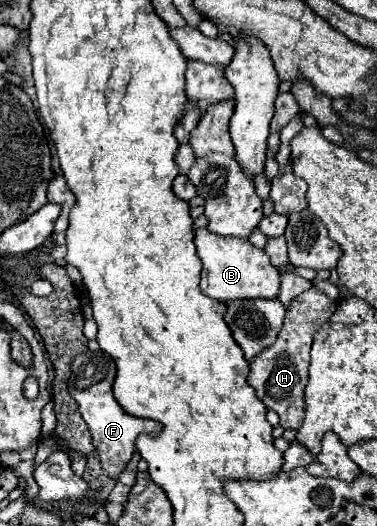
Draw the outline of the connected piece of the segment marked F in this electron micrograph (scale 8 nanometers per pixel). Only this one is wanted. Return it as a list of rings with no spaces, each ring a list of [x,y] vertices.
[[[85,351],[77,355],[71,363],[71,379],[69,379],[69,393],[77,401],[79,411],[91,431],[93,445],[97,449],[97,455],[101,459],[103,471],[115,479],[131,461],[131,455],[135,453],[135,439],[139,433],[147,435],[159,435],[161,425],[151,419],[139,419],[133,415],[127,415],[121,405],[113,397],[113,381],[115,381],[115,363],[107,353],[103,351]]]

